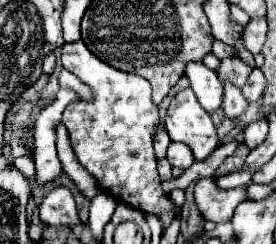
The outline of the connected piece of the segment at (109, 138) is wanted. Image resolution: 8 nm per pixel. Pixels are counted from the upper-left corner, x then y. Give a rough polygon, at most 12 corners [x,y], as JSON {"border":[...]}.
{"border":[[81,39],[65,70],[93,90],[65,110],[73,152],[117,202],[171,224],[151,84]]}

